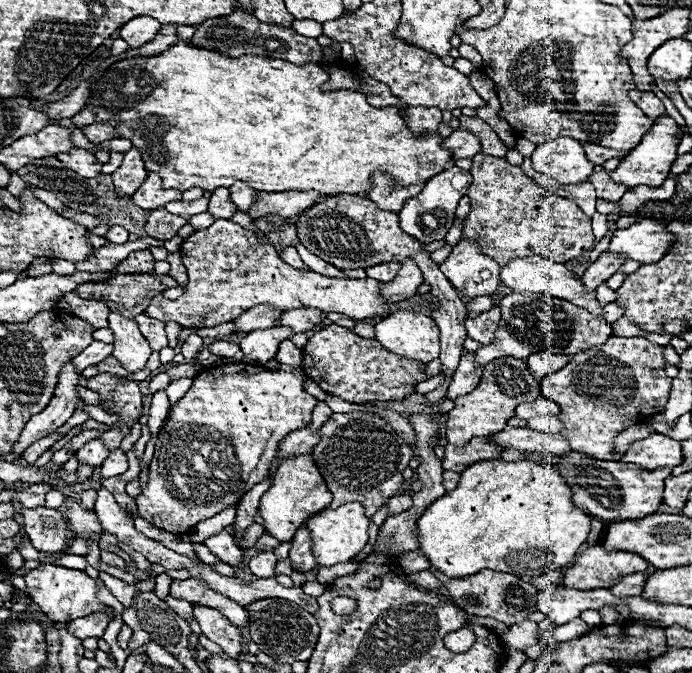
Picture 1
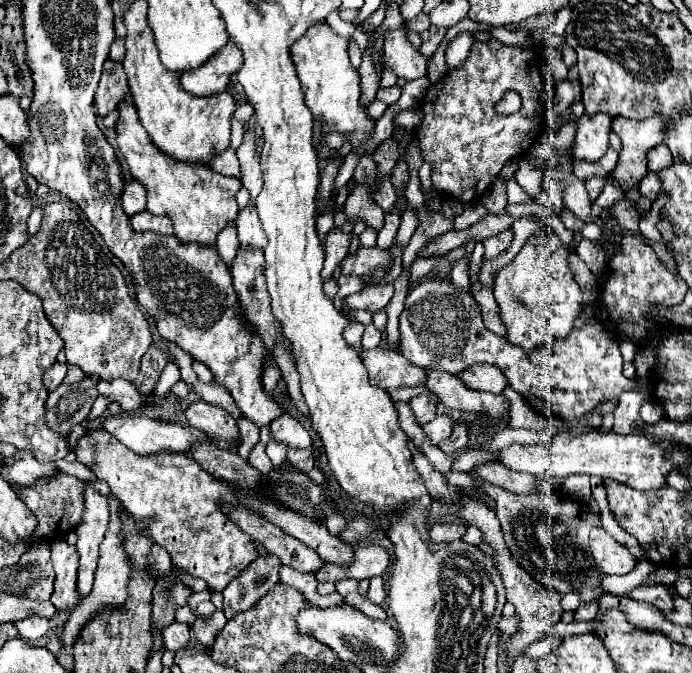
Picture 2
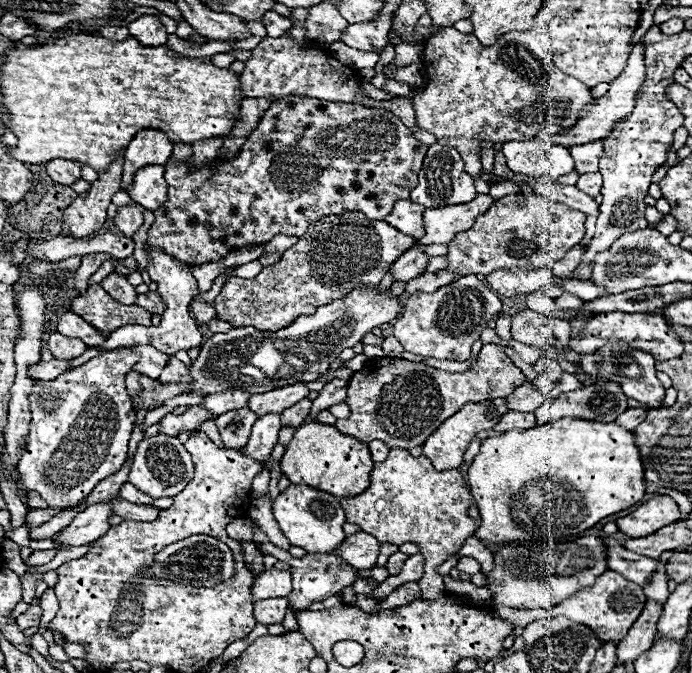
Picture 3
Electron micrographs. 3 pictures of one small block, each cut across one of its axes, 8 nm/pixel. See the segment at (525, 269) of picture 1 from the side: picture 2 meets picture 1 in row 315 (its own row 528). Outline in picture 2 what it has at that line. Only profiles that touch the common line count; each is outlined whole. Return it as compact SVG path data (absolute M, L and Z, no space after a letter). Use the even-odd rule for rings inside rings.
M592 528L590 554L596 568L604 574L628 574L638 562L628 548L618 544L604 528Z

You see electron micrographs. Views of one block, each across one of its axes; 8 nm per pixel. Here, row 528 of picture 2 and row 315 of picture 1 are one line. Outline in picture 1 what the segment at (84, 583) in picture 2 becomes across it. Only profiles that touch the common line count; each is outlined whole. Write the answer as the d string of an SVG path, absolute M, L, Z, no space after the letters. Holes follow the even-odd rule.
M70 292L64 296L64 300L70 304L74 316L86 320L92 328L106 328L106 316L110 314L110 308L104 302L96 302L96 300L82 300L78 294Z

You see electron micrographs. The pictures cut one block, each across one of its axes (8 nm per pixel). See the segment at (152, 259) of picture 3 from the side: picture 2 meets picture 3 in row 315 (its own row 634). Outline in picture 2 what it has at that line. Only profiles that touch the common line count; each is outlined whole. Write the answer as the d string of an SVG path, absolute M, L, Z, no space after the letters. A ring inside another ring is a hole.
M174 622L174 624L170 624L168 628L162 630L162 638L164 638L164 646L168 650L184 648L188 644L188 640L190 640L190 626Z

